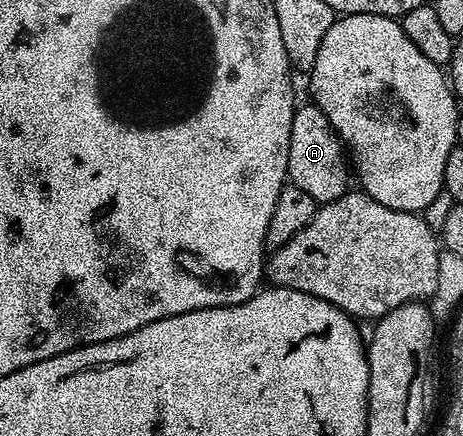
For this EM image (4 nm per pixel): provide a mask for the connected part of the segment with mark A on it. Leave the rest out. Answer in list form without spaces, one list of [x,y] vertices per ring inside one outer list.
[[[313,103],[299,104],[294,110],[292,139],[288,147],[289,184],[300,187],[300,191],[308,191],[314,201],[325,203],[347,193],[346,180],[349,177],[351,180],[352,173],[348,168],[348,157],[342,140],[338,138],[332,123],[328,123],[324,111],[320,111]]]

